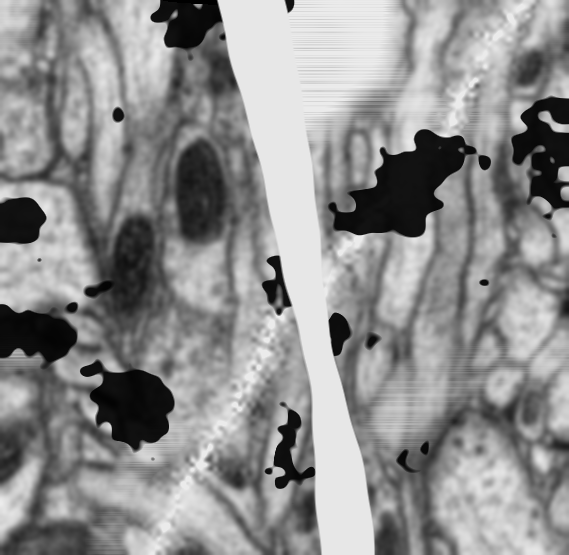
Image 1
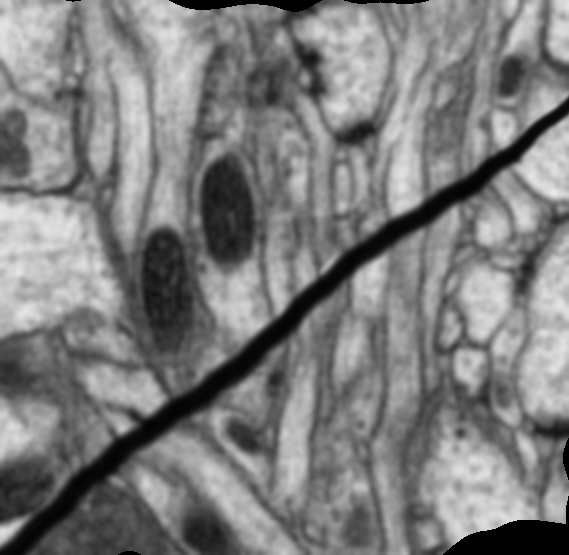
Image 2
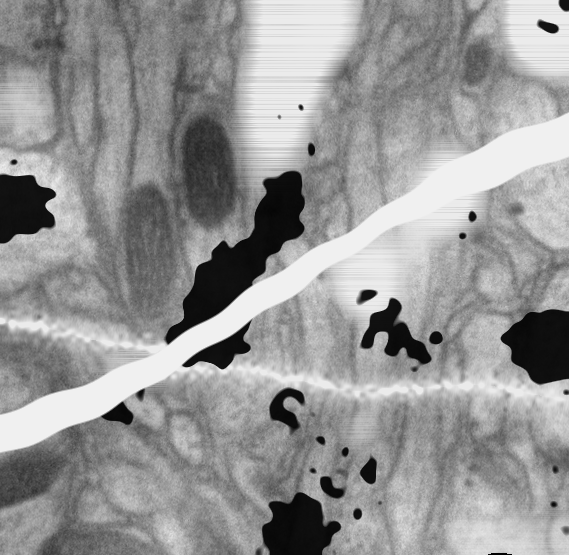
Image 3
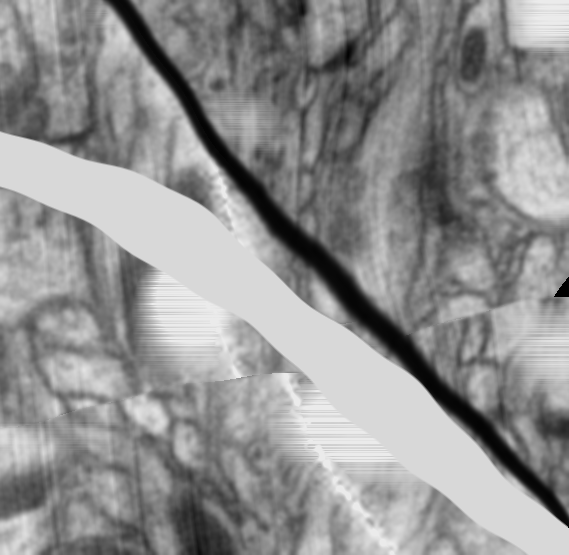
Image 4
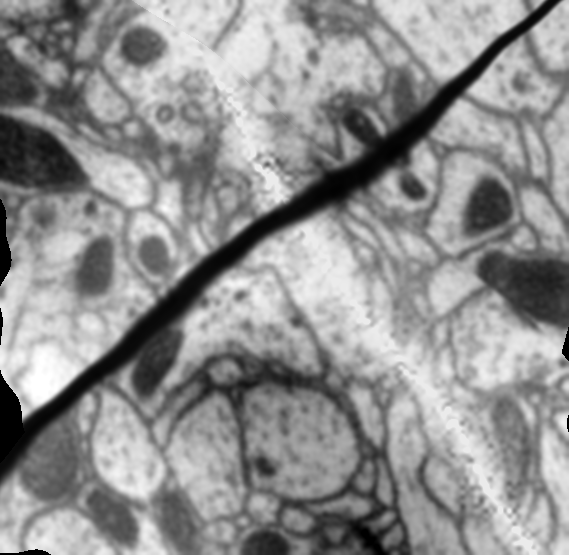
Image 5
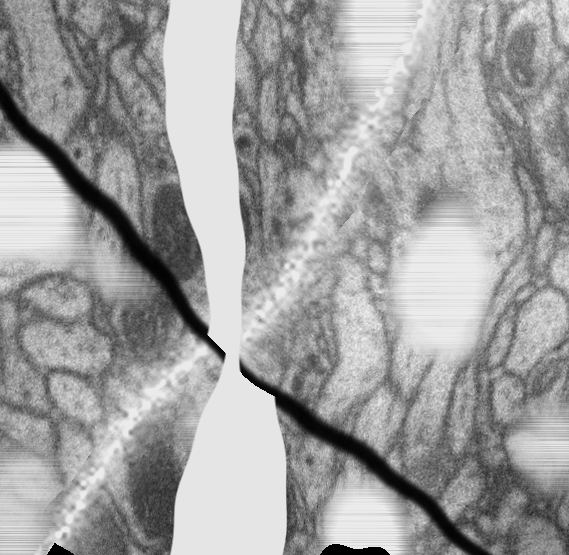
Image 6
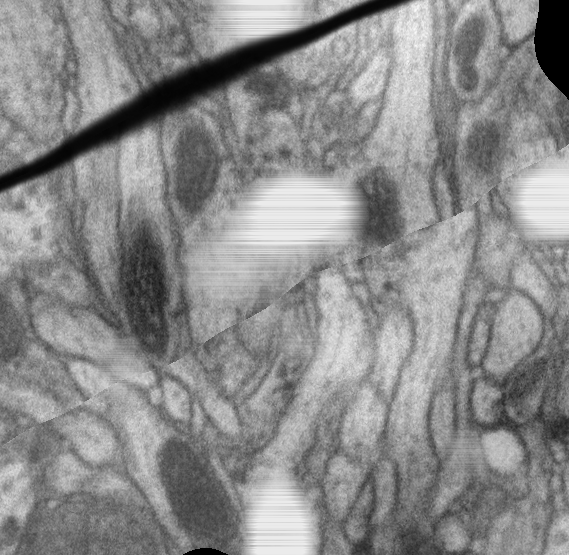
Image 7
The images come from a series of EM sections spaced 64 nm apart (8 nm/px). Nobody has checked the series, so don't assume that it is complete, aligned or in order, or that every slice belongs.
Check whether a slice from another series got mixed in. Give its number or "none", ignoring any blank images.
5

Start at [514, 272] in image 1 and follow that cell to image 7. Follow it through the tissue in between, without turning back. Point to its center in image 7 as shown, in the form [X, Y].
[518, 325]

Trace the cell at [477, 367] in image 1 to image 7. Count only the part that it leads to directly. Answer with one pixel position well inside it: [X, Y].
[482, 334]

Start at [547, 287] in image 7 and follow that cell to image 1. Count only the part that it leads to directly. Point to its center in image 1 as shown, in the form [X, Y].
[537, 245]

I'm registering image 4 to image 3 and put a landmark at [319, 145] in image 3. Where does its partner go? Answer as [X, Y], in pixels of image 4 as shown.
[303, 148]

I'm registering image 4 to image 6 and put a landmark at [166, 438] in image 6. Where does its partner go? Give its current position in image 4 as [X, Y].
[203, 503]

